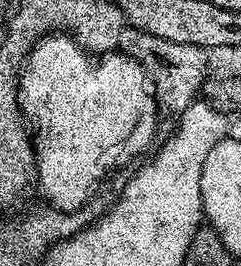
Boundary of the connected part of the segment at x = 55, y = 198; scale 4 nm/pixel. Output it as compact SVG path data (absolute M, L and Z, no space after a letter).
M54 32L40 39L23 61L18 88L20 112L34 135L34 174L53 210L81 209L96 185L119 166L132 162L156 134L158 107L153 87L143 66L123 52L93 57L74 38Z

